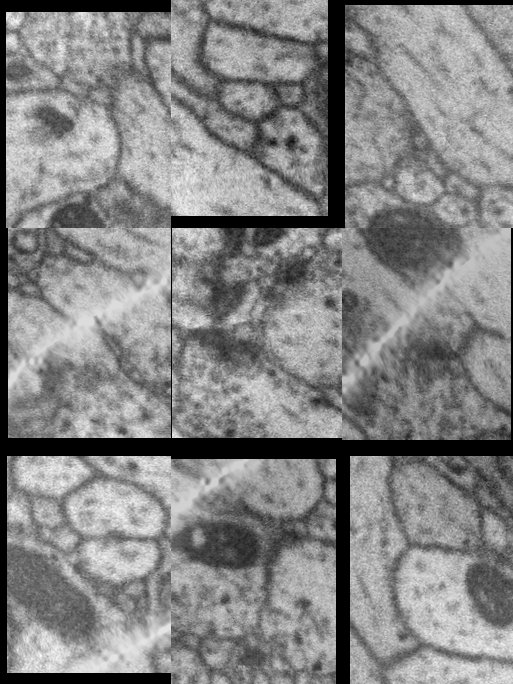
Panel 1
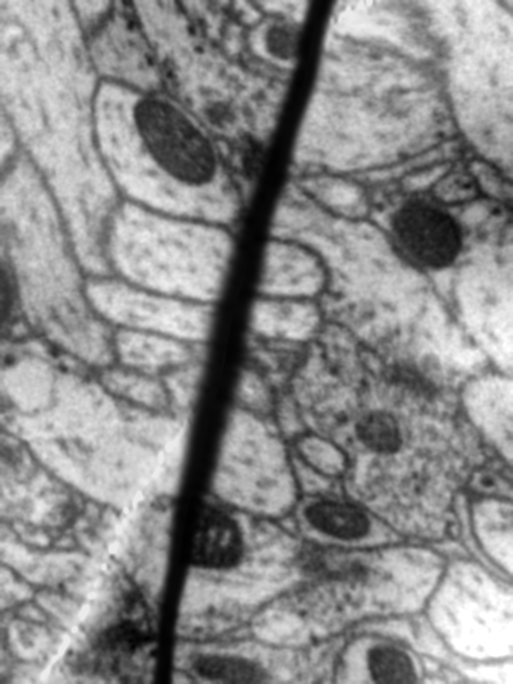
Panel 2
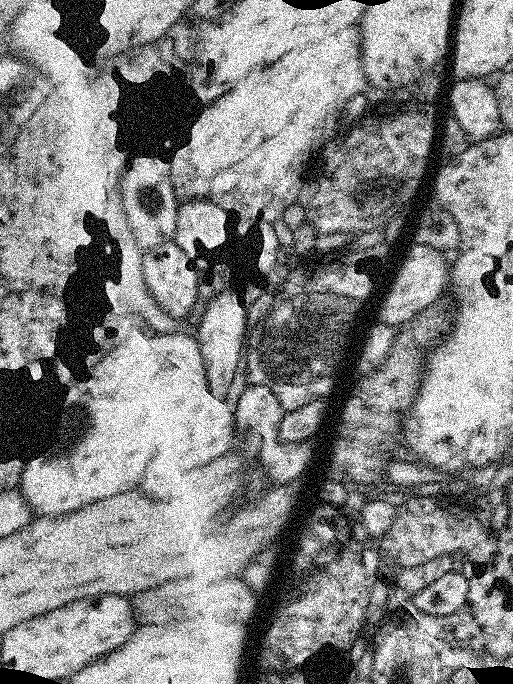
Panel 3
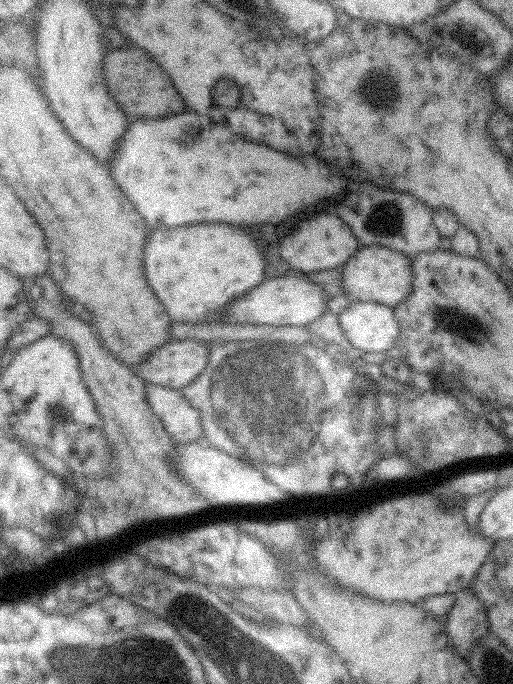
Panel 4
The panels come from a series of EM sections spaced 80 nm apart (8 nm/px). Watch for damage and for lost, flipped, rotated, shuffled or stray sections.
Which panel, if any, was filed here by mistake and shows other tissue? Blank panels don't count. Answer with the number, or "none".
none

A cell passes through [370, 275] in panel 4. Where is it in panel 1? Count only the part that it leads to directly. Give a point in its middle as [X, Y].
[116, 508]

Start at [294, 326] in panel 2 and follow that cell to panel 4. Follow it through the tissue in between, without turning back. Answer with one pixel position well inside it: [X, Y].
[372, 327]

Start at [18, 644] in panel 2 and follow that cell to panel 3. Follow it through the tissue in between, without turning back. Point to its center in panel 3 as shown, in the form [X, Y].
[446, 594]

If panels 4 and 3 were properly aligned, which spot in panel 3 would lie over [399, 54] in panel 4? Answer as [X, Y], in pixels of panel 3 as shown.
[13, 162]

